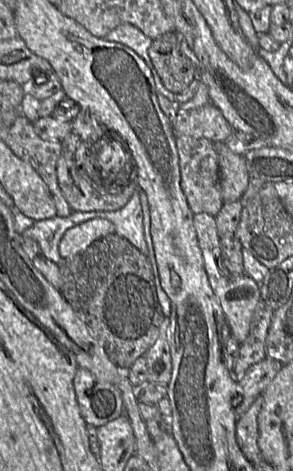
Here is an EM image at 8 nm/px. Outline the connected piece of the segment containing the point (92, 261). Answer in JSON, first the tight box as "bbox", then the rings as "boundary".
{"bbox":[57,232,164,371],"boundary":[[[113,232],[57,264],[62,278],[60,293],[83,318],[112,363],[126,371],[154,344],[164,321],[148,257]]]}

